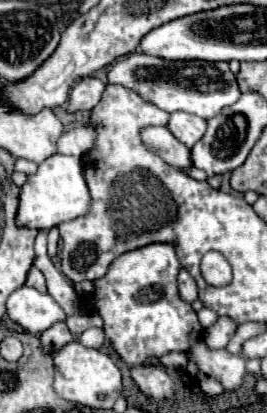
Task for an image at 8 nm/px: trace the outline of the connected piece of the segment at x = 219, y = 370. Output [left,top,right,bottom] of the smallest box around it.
[186,339,247,392]

